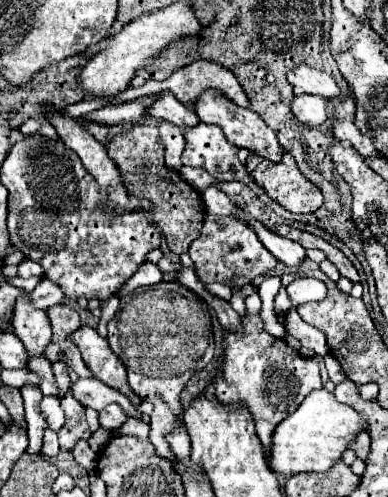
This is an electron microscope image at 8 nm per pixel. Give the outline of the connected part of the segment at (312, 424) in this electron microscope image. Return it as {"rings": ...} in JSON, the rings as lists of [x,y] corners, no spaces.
{"rings":[[[327,389],[313,391],[305,397],[305,401],[297,407],[293,415],[277,425],[273,433],[269,467],[285,475],[331,469],[333,463],[337,463],[341,455],[349,449],[351,441],[363,431],[367,431],[367,421],[365,417],[361,417],[361,413],[357,413],[351,405],[339,403],[335,395]]]}

